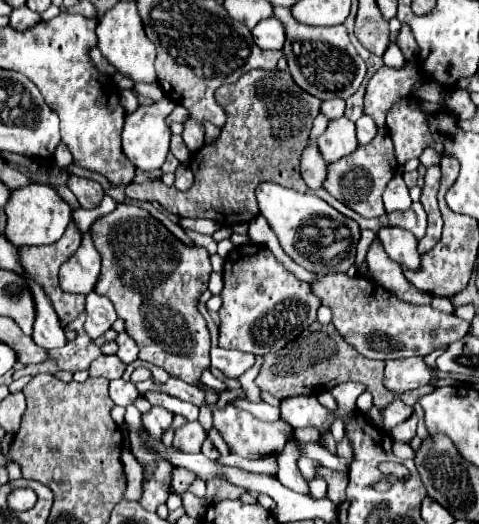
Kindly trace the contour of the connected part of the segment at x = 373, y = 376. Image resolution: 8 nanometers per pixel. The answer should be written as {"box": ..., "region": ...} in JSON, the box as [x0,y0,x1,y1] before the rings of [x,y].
{"box":[256,321,432,429],"region":[[[318,321],[312,323],[308,329],[304,329],[304,333],[300,333],[284,349],[280,349],[276,353],[266,353],[262,369],[256,377],[256,385],[262,391],[268,391],[270,395],[274,395],[280,401],[284,401],[292,395],[316,395],[322,389],[328,391],[328,389],[332,389],[332,387],[336,387],[338,383],[344,383],[344,381],[360,381],[368,387],[368,391],[374,397],[374,407],[366,415],[378,429],[382,429],[382,415],[380,415],[382,407],[386,407],[394,399],[402,399],[404,403],[413,406],[418,401],[418,397],[432,391],[432,385],[424,385],[420,389],[412,389],[412,391],[406,391],[406,393],[390,391],[384,385],[384,361],[372,361],[372,359],[360,357],[360,353],[356,353],[356,349],[352,349],[340,337],[340,333],[336,335],[336,327],[332,323],[322,325]]]}

